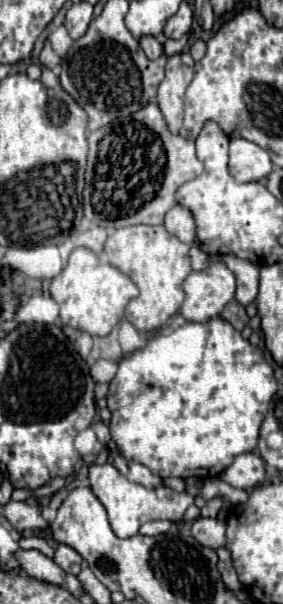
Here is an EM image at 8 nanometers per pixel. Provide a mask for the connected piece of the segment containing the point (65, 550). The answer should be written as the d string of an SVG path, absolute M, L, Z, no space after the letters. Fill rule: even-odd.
M59 545L55 549L53 561L71 575L79 575L79 571L81 571L81 555L75 549L71 549L69 545Z

